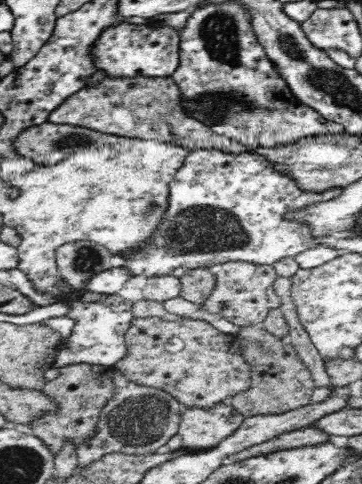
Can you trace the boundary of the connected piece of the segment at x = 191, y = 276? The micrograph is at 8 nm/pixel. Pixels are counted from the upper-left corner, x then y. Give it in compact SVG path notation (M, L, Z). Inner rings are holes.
M215 268L187 269L180 277L180 296L194 304L202 304L209 297L216 282Z

